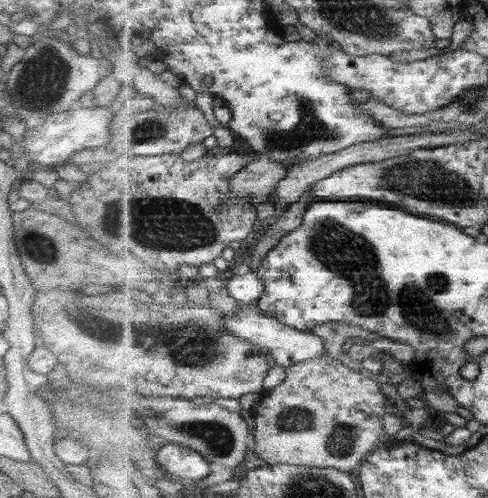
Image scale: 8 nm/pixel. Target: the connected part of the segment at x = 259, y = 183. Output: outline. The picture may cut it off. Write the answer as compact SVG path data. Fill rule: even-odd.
M263 157L247 164L233 179L231 195L263 198L274 192L279 180L286 178L288 167L271 157Z

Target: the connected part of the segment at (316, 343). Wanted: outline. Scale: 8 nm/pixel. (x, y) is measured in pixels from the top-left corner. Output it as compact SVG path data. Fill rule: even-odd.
M245 309L233 314L233 316L225 314L225 325L229 327L229 331L233 335L239 335L239 337L247 339L247 341L255 343L255 346L268 348L275 365L284 368L299 364L299 362L313 360L313 358L319 358L319 356L326 354L325 339L319 335L312 331L297 330L295 327L279 321L279 319L269 318L258 311Z

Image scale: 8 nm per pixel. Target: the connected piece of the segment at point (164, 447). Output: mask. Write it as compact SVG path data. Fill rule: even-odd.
M161 443L158 456L165 473L177 479L196 481L211 474L211 461L187 446Z

